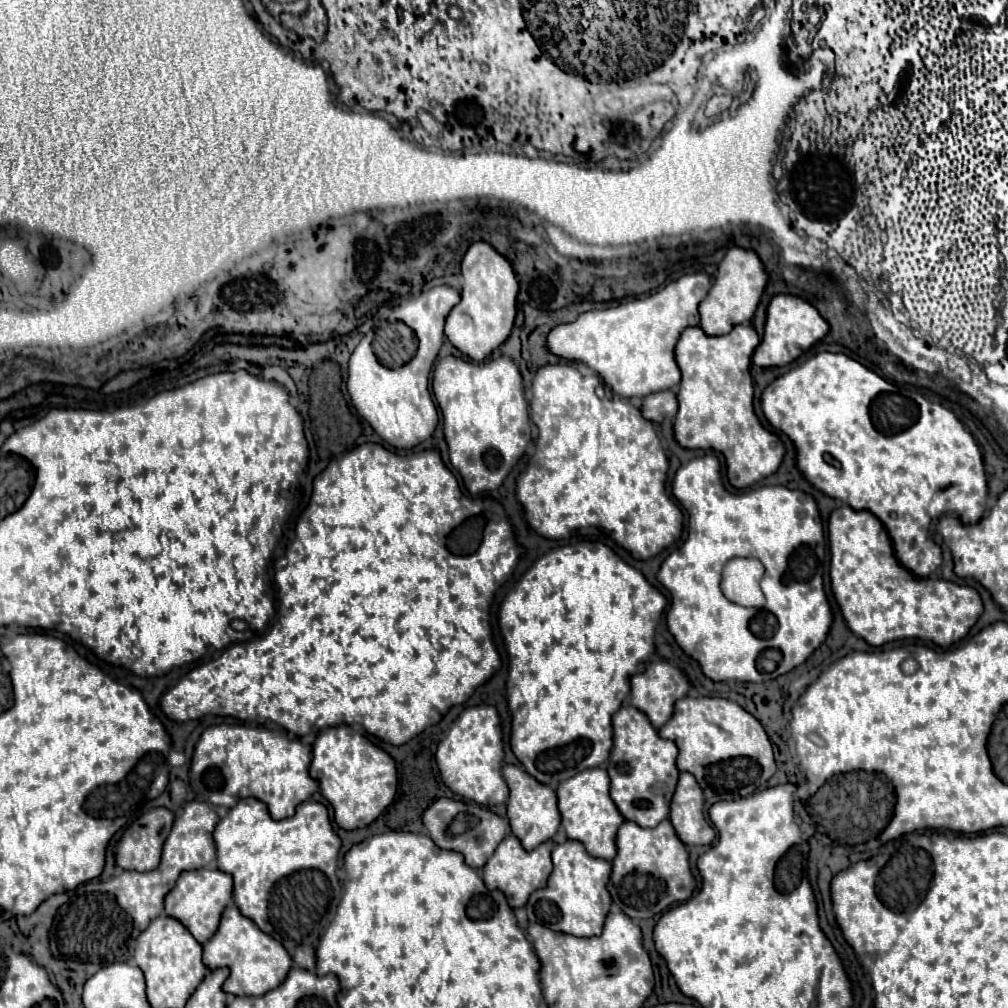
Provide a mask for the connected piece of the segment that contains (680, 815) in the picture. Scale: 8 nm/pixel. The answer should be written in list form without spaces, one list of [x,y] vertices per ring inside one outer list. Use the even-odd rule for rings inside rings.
[[[680,773],[668,819],[684,845],[710,845],[716,837],[702,815],[702,807],[704,797],[694,775]]]

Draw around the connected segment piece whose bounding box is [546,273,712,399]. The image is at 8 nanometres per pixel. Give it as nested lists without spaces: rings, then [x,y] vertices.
[[[692,273],[672,281],[650,297],[582,313],[572,323],[556,325],[546,337],[546,349],[568,361],[586,363],[616,395],[626,399],[674,391],[680,383],[674,345],[686,327],[700,323],[698,305],[708,295],[710,285],[706,273]]]

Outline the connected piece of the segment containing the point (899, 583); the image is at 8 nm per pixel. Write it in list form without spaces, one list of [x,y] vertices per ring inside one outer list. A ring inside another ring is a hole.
[[[848,505],[836,507],[828,519],[830,541],[830,583],[834,599],[844,615],[850,631],[860,635],[868,645],[880,647],[896,639],[922,639],[940,647],[950,647],[962,641],[982,613],[982,601],[976,589],[968,585],[956,585],[944,579],[916,579],[904,569],[892,551],[892,543],[886,527],[870,511],[854,511]]]

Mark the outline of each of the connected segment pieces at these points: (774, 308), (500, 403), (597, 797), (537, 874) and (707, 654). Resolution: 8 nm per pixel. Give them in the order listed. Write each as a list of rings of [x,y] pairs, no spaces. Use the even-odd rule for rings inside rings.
[[[774,295],[766,311],[764,337],[754,351],[752,363],[756,367],[782,367],[798,359],[806,349],[810,349],[826,333],[828,333],[828,323],[820,317],[820,313],[810,303],[792,295]]]
[[[446,357],[434,369],[432,391],[442,409],[450,463],[462,475],[466,489],[472,495],[498,489],[532,439],[522,377],[516,363],[508,357],[482,363]]]
[[[584,769],[574,777],[562,781],[556,789],[556,795],[558,795],[558,809],[562,815],[562,827],[568,839],[580,841],[592,857],[612,861],[616,857],[614,837],[624,817],[620,815],[614,801],[610,799],[608,787],[610,787],[610,779],[604,769]]]
[[[508,835],[506,839],[502,839],[502,843],[498,845],[498,849],[494,851],[494,855],[486,861],[484,869],[482,869],[482,879],[486,883],[486,887],[498,889],[506,895],[508,903],[512,909],[520,909],[526,905],[528,897],[546,885],[546,879],[552,871],[552,861],[550,861],[550,851],[552,851],[554,843],[546,841],[542,845],[538,845],[534,851],[524,851],[520,841],[514,835]]]
[[[712,455],[698,457],[680,467],[672,481],[672,495],[688,513],[688,537],[680,549],[664,559],[658,571],[658,581],[670,593],[666,625],[680,649],[696,659],[702,673],[712,681],[762,683],[802,665],[808,655],[824,643],[832,623],[832,613],[822,583],[826,541],[816,501],[802,491],[790,491],[782,485],[728,493],[722,487],[720,463]],[[734,557],[754,557],[762,561],[766,569],[760,583],[766,597],[766,605],[762,609],[742,607],[724,597],[720,589],[722,567]]]

